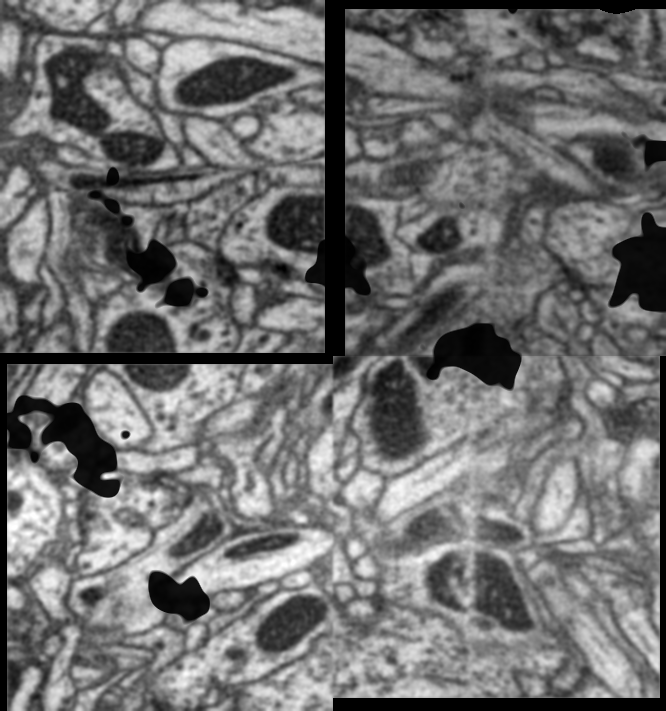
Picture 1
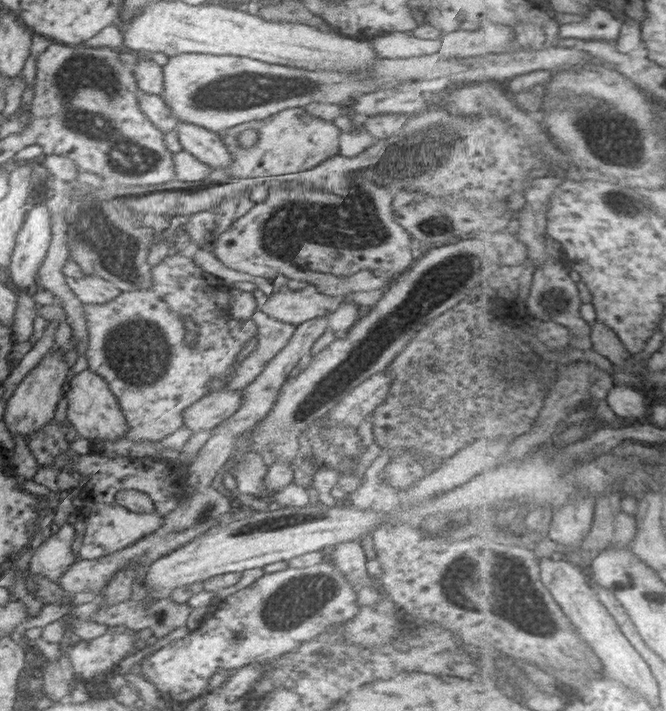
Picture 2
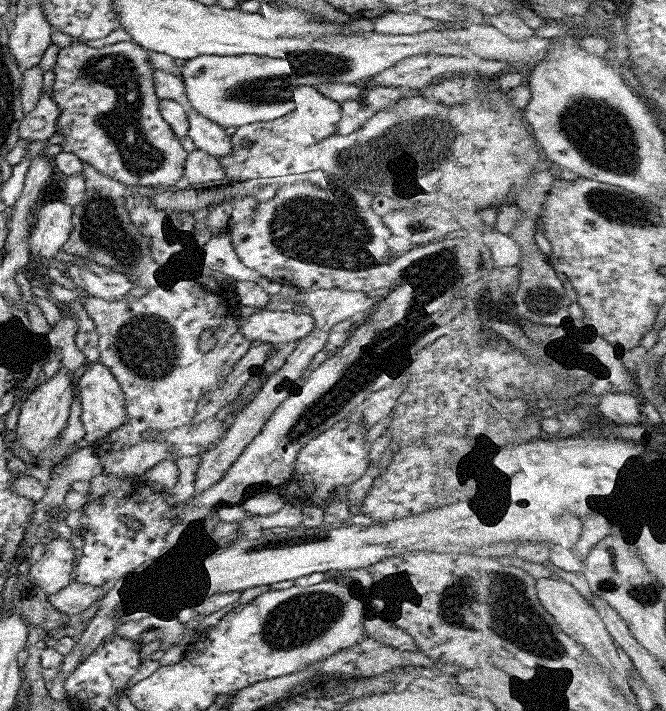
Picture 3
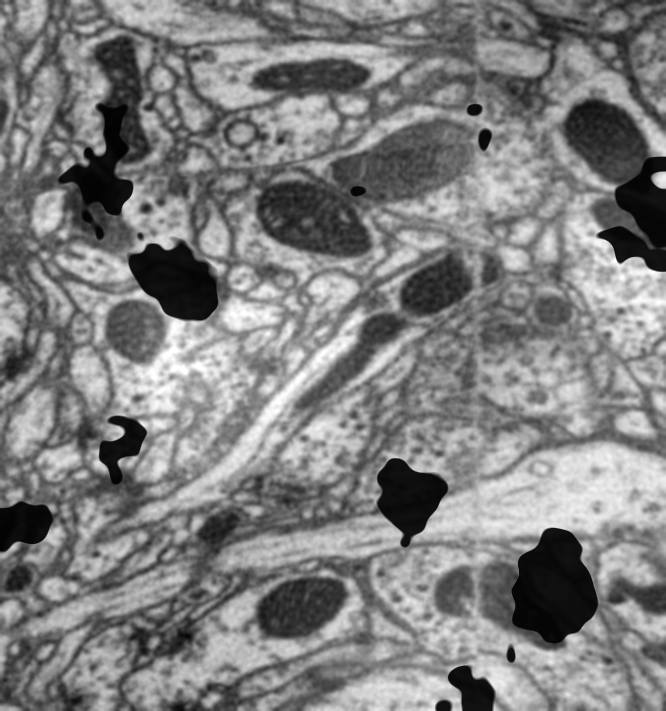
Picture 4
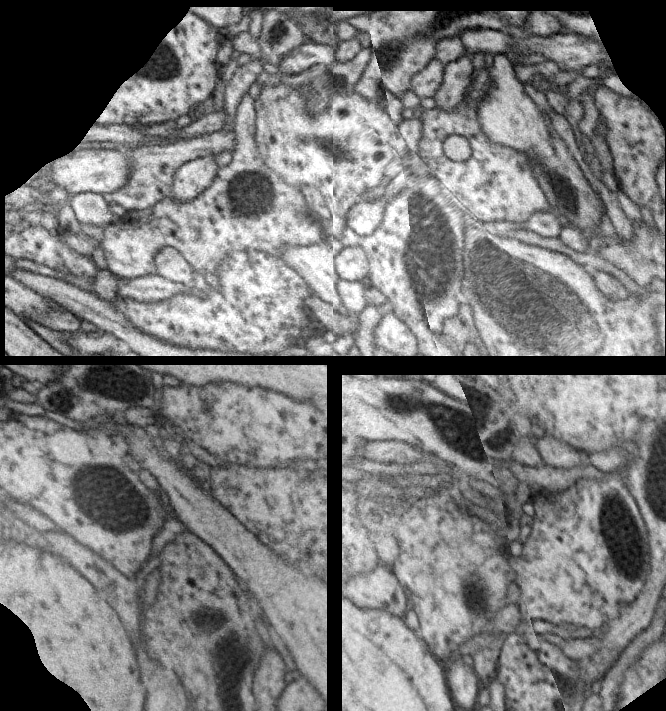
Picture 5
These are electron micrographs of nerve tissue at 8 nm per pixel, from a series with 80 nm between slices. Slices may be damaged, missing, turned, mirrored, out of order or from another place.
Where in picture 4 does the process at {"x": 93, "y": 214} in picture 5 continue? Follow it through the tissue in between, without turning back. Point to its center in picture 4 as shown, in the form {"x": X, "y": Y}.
{"x": 54, "y": 464}

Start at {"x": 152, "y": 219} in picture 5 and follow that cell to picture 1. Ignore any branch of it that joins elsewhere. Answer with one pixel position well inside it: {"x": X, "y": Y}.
{"x": 168, "y": 346}

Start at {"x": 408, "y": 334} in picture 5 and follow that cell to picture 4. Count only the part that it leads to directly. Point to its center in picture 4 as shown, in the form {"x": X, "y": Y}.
{"x": 330, "y": 293}

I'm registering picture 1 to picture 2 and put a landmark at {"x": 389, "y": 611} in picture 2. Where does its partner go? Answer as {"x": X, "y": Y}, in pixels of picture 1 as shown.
{"x": 374, "y": 608}

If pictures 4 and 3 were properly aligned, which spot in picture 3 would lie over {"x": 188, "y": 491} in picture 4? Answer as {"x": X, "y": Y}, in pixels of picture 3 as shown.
{"x": 194, "y": 502}

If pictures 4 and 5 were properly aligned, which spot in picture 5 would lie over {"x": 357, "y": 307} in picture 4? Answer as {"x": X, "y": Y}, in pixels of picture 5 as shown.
{"x": 399, "y": 382}

